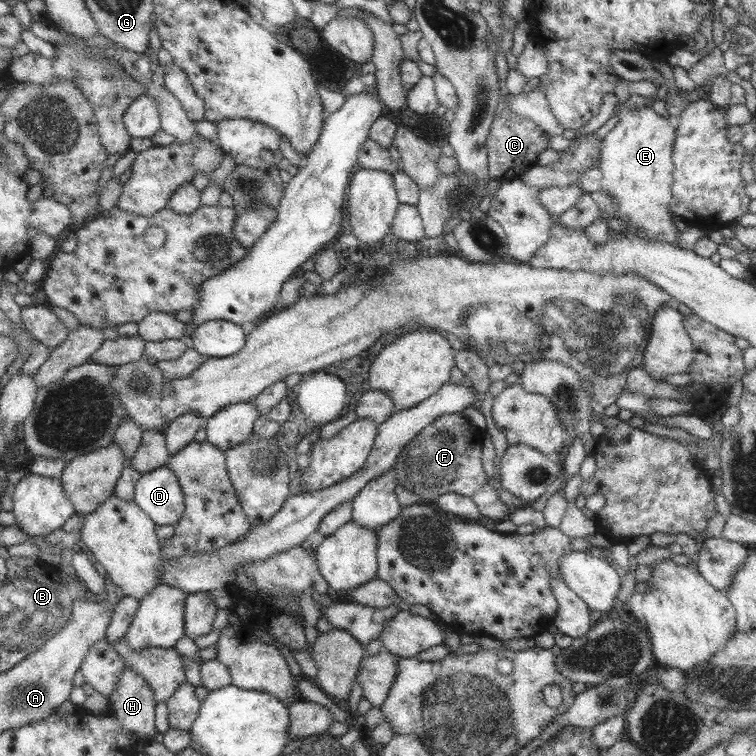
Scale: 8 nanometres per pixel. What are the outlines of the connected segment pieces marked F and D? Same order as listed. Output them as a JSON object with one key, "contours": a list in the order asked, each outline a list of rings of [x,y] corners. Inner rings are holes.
{"contours":[[[[461,413],[442,414],[414,435],[399,453],[392,468],[395,480],[398,485],[419,497],[417,504],[433,505],[445,492],[455,492],[475,504],[481,519],[505,521],[508,518],[505,504],[501,504],[493,488],[485,484],[488,478],[485,478],[479,462],[481,440],[483,434],[475,428],[475,424],[471,426],[471,421]],[[471,446],[473,452],[465,452],[471,450]]],[[[165,465],[141,474],[134,487],[133,502],[159,526],[177,524],[186,510],[178,478]]]]}

